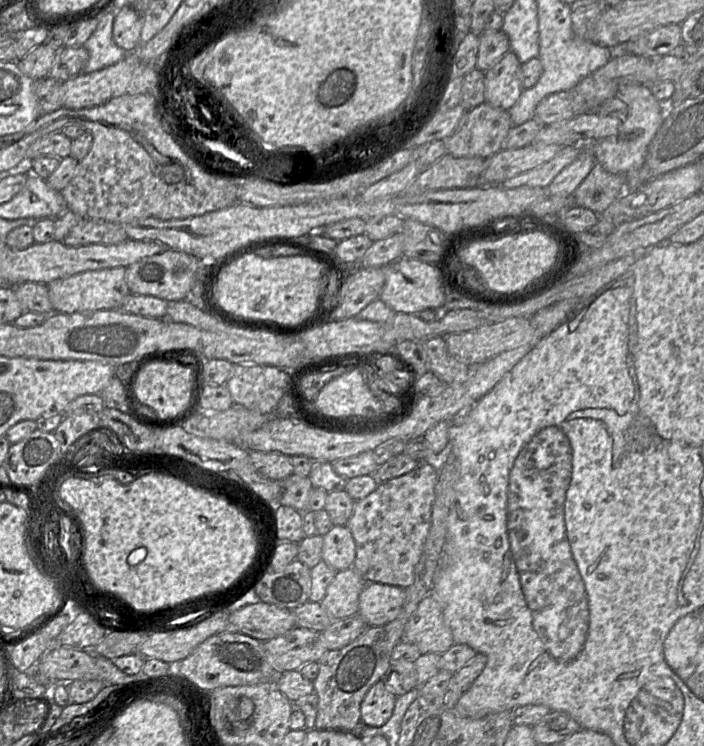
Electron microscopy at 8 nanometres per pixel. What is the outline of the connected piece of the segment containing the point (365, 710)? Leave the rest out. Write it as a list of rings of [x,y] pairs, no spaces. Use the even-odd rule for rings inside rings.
[[[379,680],[365,694],[360,705],[361,721],[367,726],[384,725],[393,713],[396,695]]]

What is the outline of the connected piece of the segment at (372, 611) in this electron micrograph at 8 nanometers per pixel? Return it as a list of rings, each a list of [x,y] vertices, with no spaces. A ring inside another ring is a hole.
[[[366,583],[359,596],[358,614],[367,626],[382,626],[401,612],[405,589],[382,583]]]

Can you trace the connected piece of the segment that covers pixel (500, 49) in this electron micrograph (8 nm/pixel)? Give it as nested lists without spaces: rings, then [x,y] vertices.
[[[484,31],[479,36],[476,68],[486,72],[493,67],[508,51],[510,43],[502,31]]]

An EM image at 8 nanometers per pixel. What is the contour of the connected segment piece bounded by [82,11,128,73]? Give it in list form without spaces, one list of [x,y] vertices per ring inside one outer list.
[[[107,12],[99,18],[97,28],[83,45],[89,53],[89,60],[82,73],[101,70],[127,56],[128,53],[113,40],[115,12]]]

